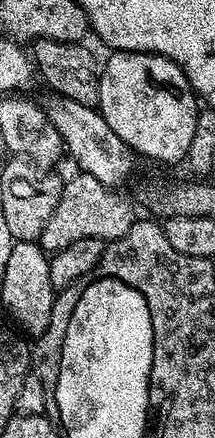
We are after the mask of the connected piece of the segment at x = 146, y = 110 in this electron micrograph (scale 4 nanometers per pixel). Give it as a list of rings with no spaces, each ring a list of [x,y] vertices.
[[[122,53],[111,54],[108,62],[103,62],[99,70],[100,78],[100,114],[110,123],[110,131],[126,143],[133,154],[149,157],[152,161],[183,162],[190,151],[190,143],[194,139],[194,127],[198,116],[198,98],[193,93],[186,75],[174,62],[156,53]]]

